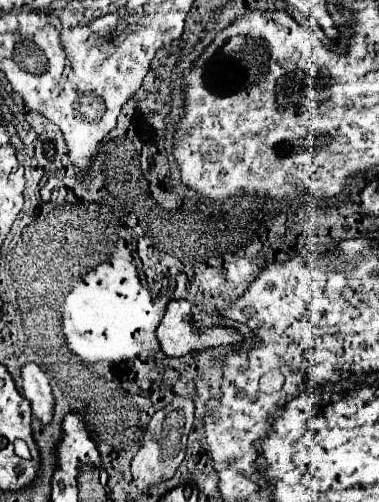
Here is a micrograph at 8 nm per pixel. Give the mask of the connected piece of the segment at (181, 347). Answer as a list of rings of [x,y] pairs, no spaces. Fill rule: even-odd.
[[[172,301],[164,313],[164,319],[160,321],[156,329],[156,337],[160,341],[160,347],[166,355],[172,357],[182,357],[188,353],[196,351],[206,351],[212,347],[222,347],[222,345],[240,345],[244,343],[244,337],[238,329],[226,327],[226,325],[214,325],[208,329],[196,329],[192,323],[192,303],[190,301]]]

